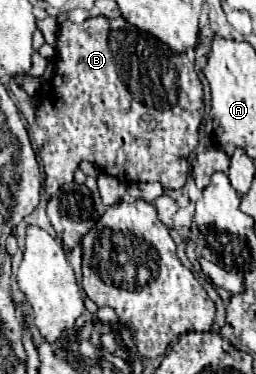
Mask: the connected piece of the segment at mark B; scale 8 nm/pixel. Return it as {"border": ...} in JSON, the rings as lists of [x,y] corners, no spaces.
{"border":[[[95,16],[95,18],[87,18],[83,24],[71,24],[71,22],[63,22],[59,26],[59,36],[57,36],[57,56],[53,60],[55,64],[55,74],[51,78],[51,104],[41,104],[39,112],[37,112],[37,124],[39,128],[45,130],[47,142],[41,148],[41,164],[45,168],[45,192],[49,196],[53,196],[59,186],[67,184],[73,180],[73,172],[79,166],[81,160],[89,160],[93,162],[101,172],[115,176],[117,180],[121,180],[123,184],[131,184],[131,182],[161,182],[163,188],[173,190],[173,188],[181,188],[187,180],[189,174],[189,166],[187,166],[187,158],[191,154],[191,150],[197,146],[197,134],[199,134],[199,124],[201,118],[205,114],[203,110],[203,88],[201,82],[195,74],[193,62],[187,58],[187,54],[175,54],[167,44],[163,44],[161,40],[157,40],[155,36],[151,36],[149,32],[143,32],[131,24],[127,24],[125,20],[109,20],[105,16]]]}

